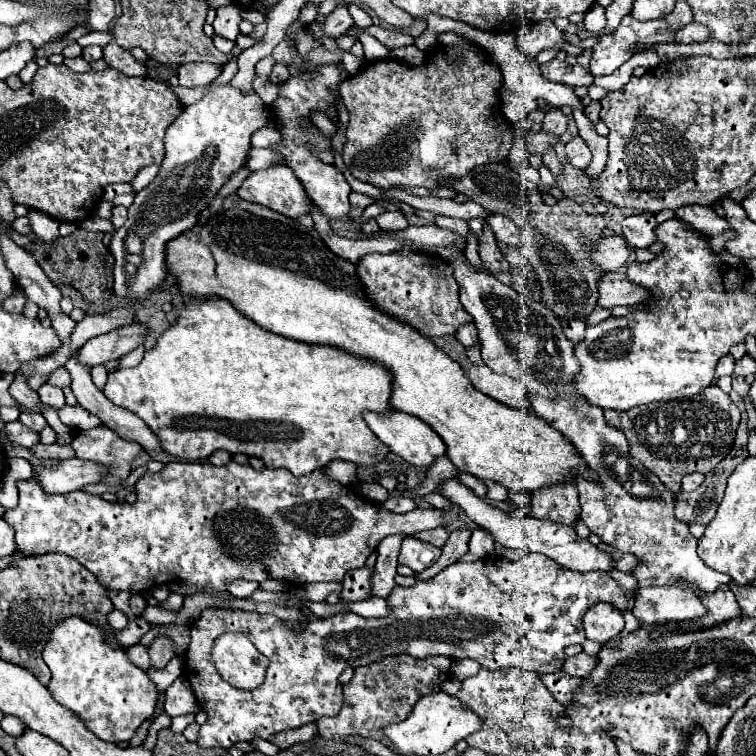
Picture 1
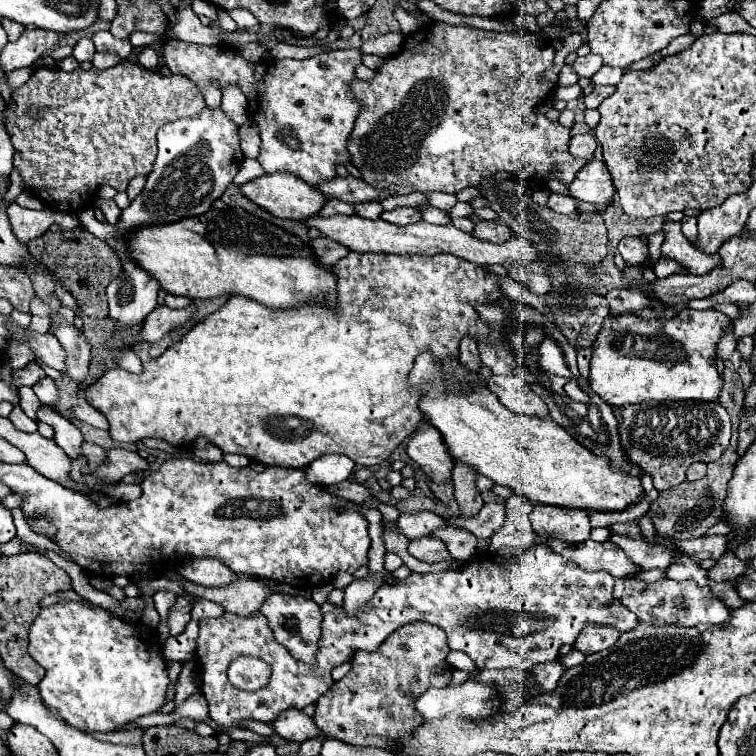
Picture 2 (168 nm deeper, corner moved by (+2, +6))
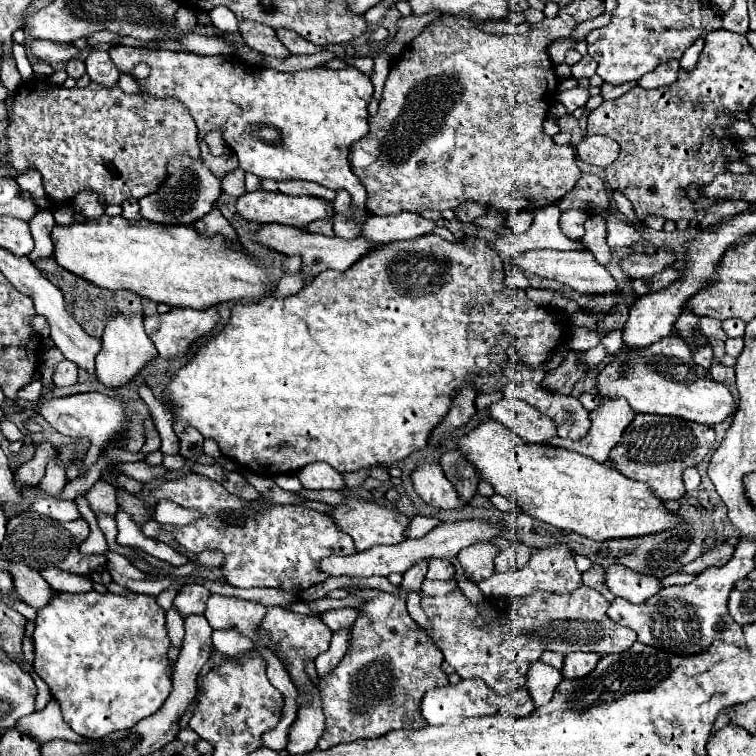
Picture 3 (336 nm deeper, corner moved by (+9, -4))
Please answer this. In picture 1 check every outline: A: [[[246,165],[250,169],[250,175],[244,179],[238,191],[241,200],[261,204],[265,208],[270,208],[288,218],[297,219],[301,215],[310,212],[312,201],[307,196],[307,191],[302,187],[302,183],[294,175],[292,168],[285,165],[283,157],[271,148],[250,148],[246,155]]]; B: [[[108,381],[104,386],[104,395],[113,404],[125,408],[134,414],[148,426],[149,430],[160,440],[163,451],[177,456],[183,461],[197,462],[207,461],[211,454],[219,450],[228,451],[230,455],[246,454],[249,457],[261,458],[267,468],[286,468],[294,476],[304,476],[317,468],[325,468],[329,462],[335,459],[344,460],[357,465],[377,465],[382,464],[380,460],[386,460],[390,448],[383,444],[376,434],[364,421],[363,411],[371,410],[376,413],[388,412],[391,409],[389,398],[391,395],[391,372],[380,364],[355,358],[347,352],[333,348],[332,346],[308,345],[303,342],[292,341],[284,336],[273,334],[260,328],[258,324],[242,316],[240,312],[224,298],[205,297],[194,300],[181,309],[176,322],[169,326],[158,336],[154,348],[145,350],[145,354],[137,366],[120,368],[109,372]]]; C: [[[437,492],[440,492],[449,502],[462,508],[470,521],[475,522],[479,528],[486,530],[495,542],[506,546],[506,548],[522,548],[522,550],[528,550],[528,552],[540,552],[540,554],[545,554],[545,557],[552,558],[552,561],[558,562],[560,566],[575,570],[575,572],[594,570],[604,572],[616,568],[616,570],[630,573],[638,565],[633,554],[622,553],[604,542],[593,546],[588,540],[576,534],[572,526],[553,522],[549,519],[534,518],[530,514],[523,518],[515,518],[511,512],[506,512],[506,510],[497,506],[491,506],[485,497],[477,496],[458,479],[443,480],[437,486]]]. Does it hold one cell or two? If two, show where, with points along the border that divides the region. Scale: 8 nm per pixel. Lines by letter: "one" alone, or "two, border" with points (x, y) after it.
A: two, border (283, 162), (267, 167), (251, 171)
B: one
C: two, border (597, 546), (611, 557), (614, 567)

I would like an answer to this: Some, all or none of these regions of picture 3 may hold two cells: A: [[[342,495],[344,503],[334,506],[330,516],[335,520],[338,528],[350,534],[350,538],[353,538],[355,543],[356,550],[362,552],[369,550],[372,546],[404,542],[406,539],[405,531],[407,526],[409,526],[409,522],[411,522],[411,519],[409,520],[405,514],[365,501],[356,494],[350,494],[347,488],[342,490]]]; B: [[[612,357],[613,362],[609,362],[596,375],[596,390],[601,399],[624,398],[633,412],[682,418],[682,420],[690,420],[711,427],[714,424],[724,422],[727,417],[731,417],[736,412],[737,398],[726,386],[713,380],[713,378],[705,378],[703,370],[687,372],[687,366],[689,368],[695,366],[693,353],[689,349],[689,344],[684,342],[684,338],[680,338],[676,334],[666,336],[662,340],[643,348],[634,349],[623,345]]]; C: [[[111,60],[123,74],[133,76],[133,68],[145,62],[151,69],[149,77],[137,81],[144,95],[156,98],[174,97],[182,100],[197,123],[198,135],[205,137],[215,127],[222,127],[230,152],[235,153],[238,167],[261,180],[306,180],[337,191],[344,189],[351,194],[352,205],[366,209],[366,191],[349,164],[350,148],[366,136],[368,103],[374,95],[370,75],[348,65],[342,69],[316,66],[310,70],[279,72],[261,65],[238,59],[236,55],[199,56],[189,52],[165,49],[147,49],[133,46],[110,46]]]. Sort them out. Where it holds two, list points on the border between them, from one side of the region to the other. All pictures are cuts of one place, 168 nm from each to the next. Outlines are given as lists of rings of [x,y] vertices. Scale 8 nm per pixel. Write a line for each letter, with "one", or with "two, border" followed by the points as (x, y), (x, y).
A: one
B: one
C: one

